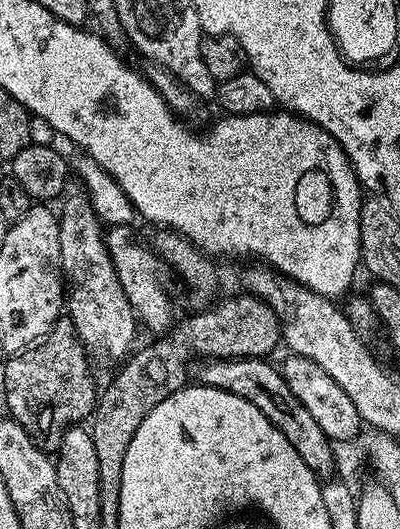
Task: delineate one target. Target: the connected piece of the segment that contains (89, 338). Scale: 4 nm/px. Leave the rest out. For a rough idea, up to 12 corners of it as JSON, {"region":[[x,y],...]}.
{"region":[[69,193],[55,251],[67,318],[94,364],[120,364],[139,320],[88,195]]}

